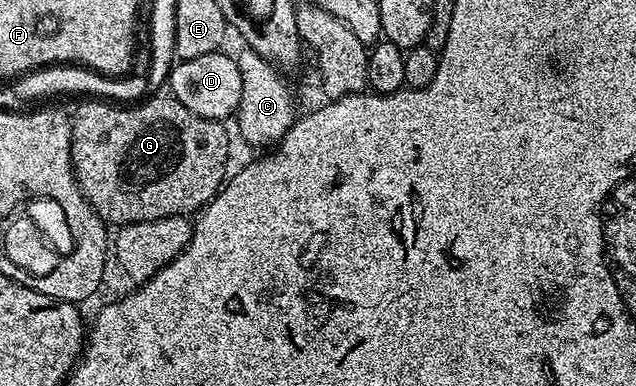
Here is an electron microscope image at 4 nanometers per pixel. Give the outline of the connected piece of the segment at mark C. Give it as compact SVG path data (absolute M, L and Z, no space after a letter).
M242 48L242 53L236 54L237 66L243 75L243 99L239 99L239 107L235 114L237 129L241 132L241 137L249 145L269 145L265 147L276 147L287 135L287 131L295 120L293 113L293 93L289 90L289 85L284 81L282 70L278 69L267 59L263 59L254 49Z

